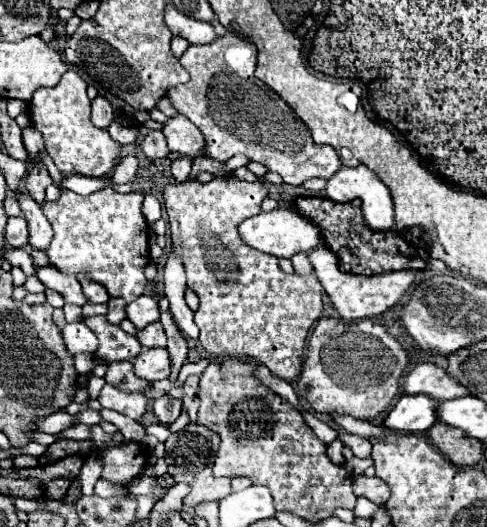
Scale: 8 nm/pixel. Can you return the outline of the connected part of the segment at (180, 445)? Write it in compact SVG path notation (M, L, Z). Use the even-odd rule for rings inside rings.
M188 425L186 429L172 433L166 441L166 455L168 459L168 473L176 483L186 483L192 487L192 491L184 497L186 507L196 507L202 501L220 501L224 495L232 493L230 479L216 479L212 475L212 461L216 457L216 449L220 445L220 437L212 433L204 425Z

